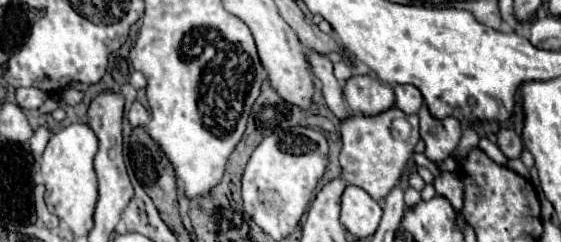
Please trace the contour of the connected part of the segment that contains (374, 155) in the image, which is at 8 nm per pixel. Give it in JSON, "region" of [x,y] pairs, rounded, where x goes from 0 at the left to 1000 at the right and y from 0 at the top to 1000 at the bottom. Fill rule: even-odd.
{"region":[[[695,446],[674,479],[635,479],[610,496],[610,620],[606,620],[606,694],[610,736],[620,760],[642,769],[667,826],[681,826],[709,760],[720,678],[738,636],[738,603],[749,579],[745,554],[745,479],[727,479],[706,446]],[[706,488],[724,488],[734,512],[734,545],[724,579],[706,579],[695,554],[695,521]]]}

